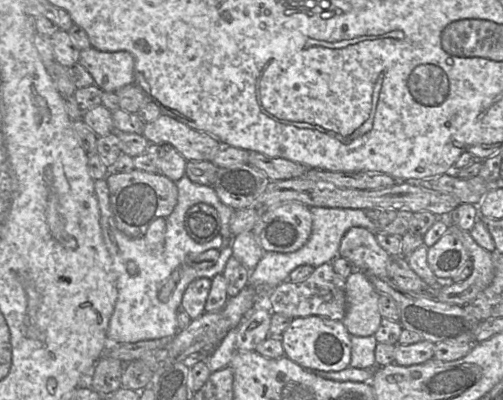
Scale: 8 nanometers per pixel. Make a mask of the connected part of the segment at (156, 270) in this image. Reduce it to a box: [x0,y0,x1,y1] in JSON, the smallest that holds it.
[94,175,234,344]

